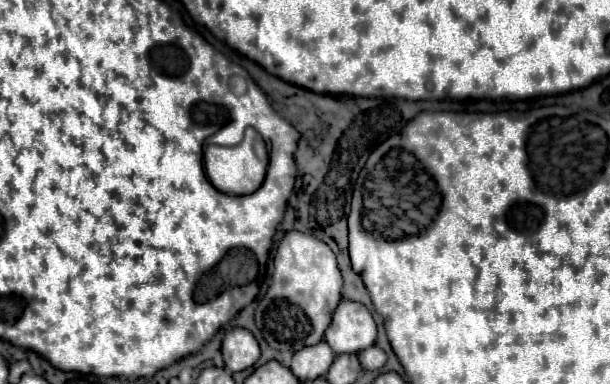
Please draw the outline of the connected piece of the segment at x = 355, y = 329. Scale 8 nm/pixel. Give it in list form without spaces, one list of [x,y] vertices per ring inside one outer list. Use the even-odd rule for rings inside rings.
[[[344,300],[334,312],[324,340],[330,344],[334,354],[358,354],[362,348],[370,348],[370,344],[376,342],[376,322],[364,306]]]

